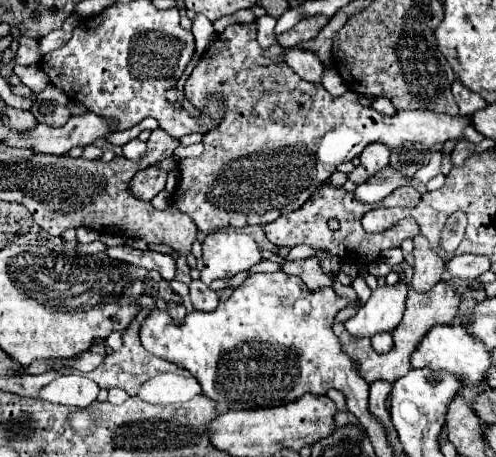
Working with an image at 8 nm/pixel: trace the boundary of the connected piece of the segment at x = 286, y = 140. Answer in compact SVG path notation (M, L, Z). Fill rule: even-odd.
M256 21L248 25L228 25L216 39L216 43L202 55L192 69L184 93L186 99L198 105L206 101L210 93L222 93L226 99L226 117L218 127L204 135L204 153L196 159L182 159L180 185L172 195L172 205L192 217L198 231L212 233L224 227L242 229L248 225L264 225L278 215L296 211L312 193L336 171L340 163L352 161L362 149L374 141L386 147L402 147L406 141L432 147L450 139L460 139L470 117L450 117L434 111L396 111L392 117L362 107L358 95L348 91L342 97L332 97L322 85L310 85L298 77L282 59L284 49L276 43L262 49L256 41Z

